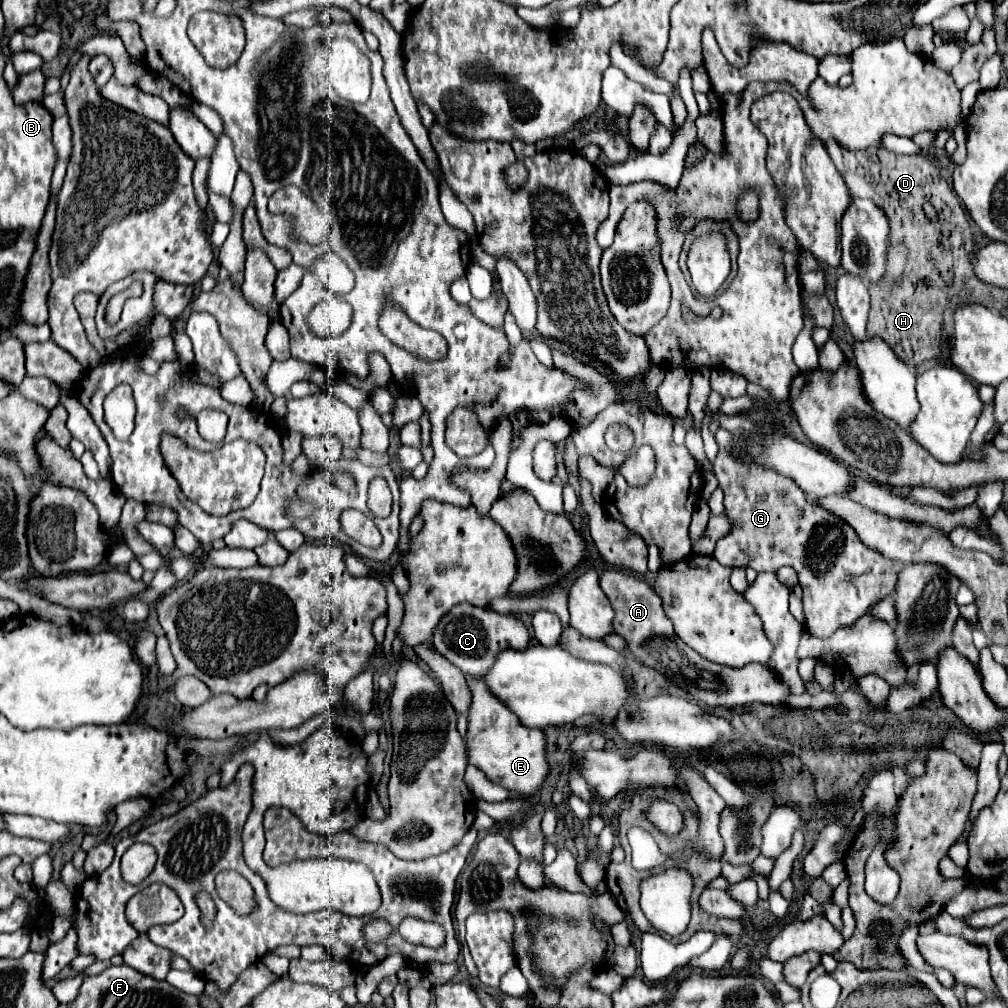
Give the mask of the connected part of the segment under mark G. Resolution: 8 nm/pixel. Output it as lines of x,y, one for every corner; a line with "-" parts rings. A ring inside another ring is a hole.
720,450
720,452
718,452
718,462
714,462
714,474
716,474
718,482
720,482
722,492
724,492
724,514
726,514
726,518
728,518
730,524
732,524
730,532
716,542
716,550
714,550
716,560
720,560
720,564
724,564
724,566
750,566
750,568
754,568
754,570
792,566
792,568
798,572
798,580
800,580
800,586
802,586
802,590
804,590
804,594
802,594
804,626
806,626
806,630
808,630
812,636
822,638
822,640
828,640
838,628
848,628
848,626
852,626
852,624
862,616
862,612
868,610
870,604
874,604
876,600
880,600
880,596
892,592
892,584
896,584
896,574
898,574
896,568
894,568
894,564
892,564
890,560
886,560
884,556
880,556
880,552
866,548
866,546
860,542
860,538
856,536
854,528
848,526
848,524
844,524
838,516
832,516
830,512
824,512
822,508
816,508
814,504
808,504
806,494
804,494
792,480
780,476
778,472
768,472
768,470
764,470
764,468
756,468
756,466
750,466
750,464
740,464
740,462
734,460
734,456
732,456
728,450

